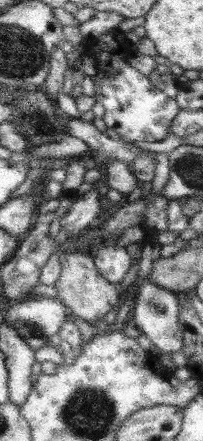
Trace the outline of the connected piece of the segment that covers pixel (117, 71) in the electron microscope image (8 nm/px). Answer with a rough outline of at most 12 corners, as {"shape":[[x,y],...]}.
{"shape":[[117,29],[88,40],[92,98],[127,143],[163,140],[180,108],[125,58]]}

